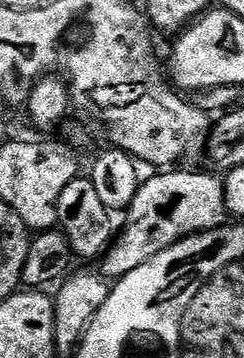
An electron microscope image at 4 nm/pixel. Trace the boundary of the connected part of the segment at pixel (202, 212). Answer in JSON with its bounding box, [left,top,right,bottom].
[100,168,228,280]

